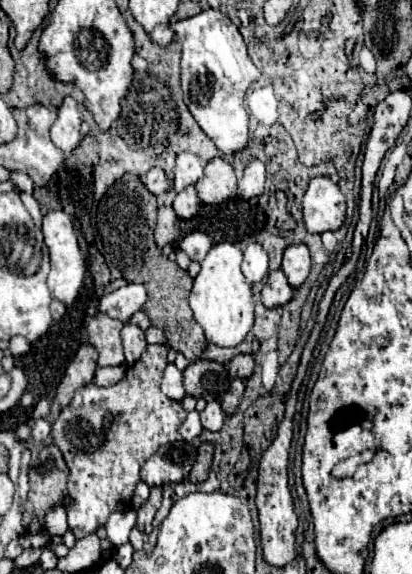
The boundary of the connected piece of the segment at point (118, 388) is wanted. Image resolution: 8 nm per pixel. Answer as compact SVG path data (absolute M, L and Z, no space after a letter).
M147 345L141 359L125 371L117 385L97 387L89 383L75 391L73 401L61 409L53 429L47 419L39 419L33 425L33 439L47 441L49 433L53 435L53 443L61 449L71 471L67 489L73 503L67 507L67 517L77 539L95 533L111 513L127 509L139 483L141 465L159 445L179 439L177 431L187 411L179 401L169 399L159 389L167 365L167 351L165 345Z

